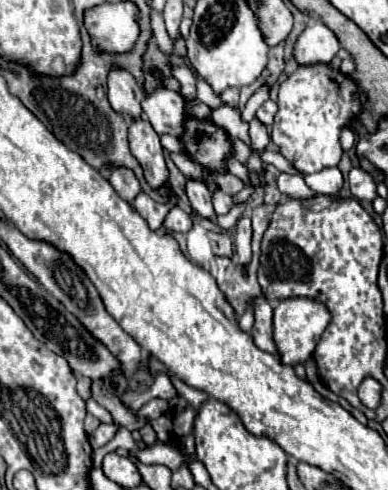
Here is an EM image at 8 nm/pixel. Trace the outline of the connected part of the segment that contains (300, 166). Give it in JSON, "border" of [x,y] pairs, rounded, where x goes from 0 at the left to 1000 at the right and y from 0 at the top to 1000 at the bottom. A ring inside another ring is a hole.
{"border":[[[835,129],[773,133],[716,182],[716,231],[701,255],[701,288],[742,333],[784,361],[835,341],[866,341],[881,324],[876,271],[928,235],[923,169]]]}

